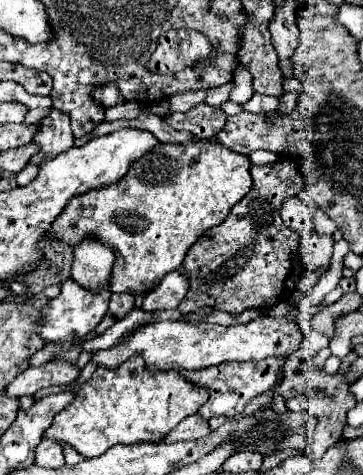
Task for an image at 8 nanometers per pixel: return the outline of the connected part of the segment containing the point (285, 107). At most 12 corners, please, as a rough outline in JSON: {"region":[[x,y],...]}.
{"region":[[285,93],[278,110],[290,114],[297,105],[299,94]]}

